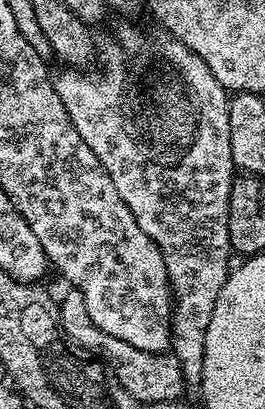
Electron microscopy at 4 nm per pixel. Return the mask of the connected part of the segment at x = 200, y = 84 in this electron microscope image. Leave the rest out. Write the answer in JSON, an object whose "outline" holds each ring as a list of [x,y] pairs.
{"outline":[[[118,27],[116,38],[110,39],[99,51],[100,70],[81,72],[64,68],[60,75],[55,75],[54,81],[74,128],[78,128],[82,140],[90,144],[90,152],[98,156],[100,166],[106,168],[110,180],[114,180],[114,188],[118,188],[118,196],[122,196],[134,220],[138,220],[138,228],[154,240],[162,252],[162,260],[166,260],[174,299],[170,350],[180,361],[185,383],[196,388],[202,380],[202,364],[206,360],[206,328],[210,328],[210,316],[214,316],[214,304],[218,304],[222,284],[228,279],[230,256],[234,253],[228,223],[234,177],[228,111],[230,94],[186,44],[163,28],[155,29]]]}

